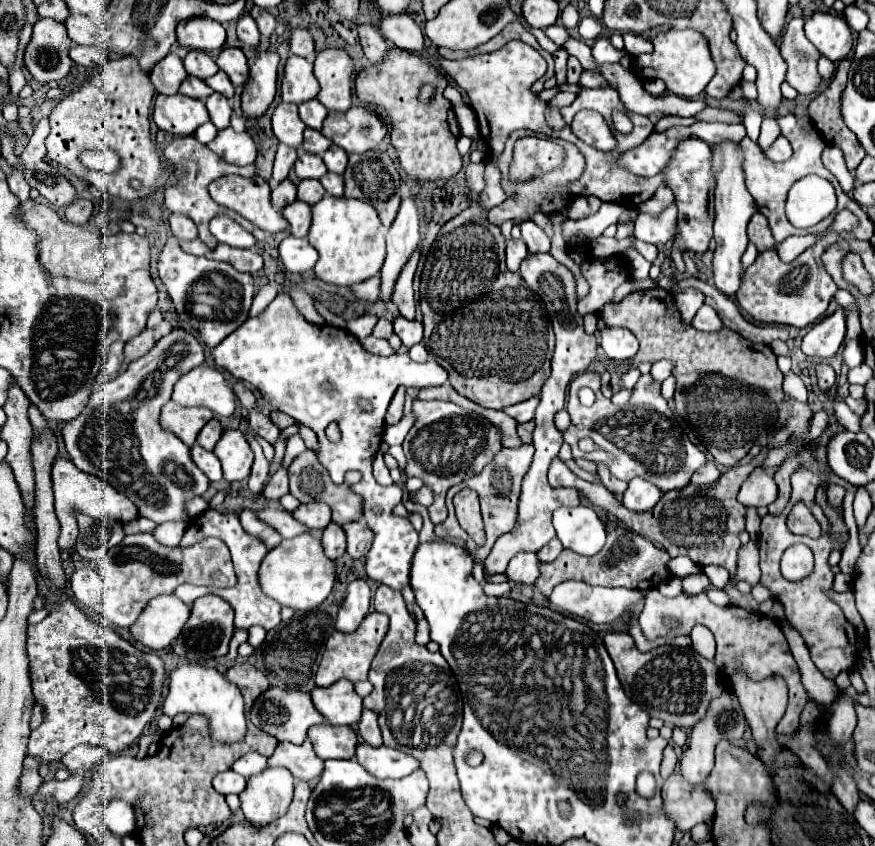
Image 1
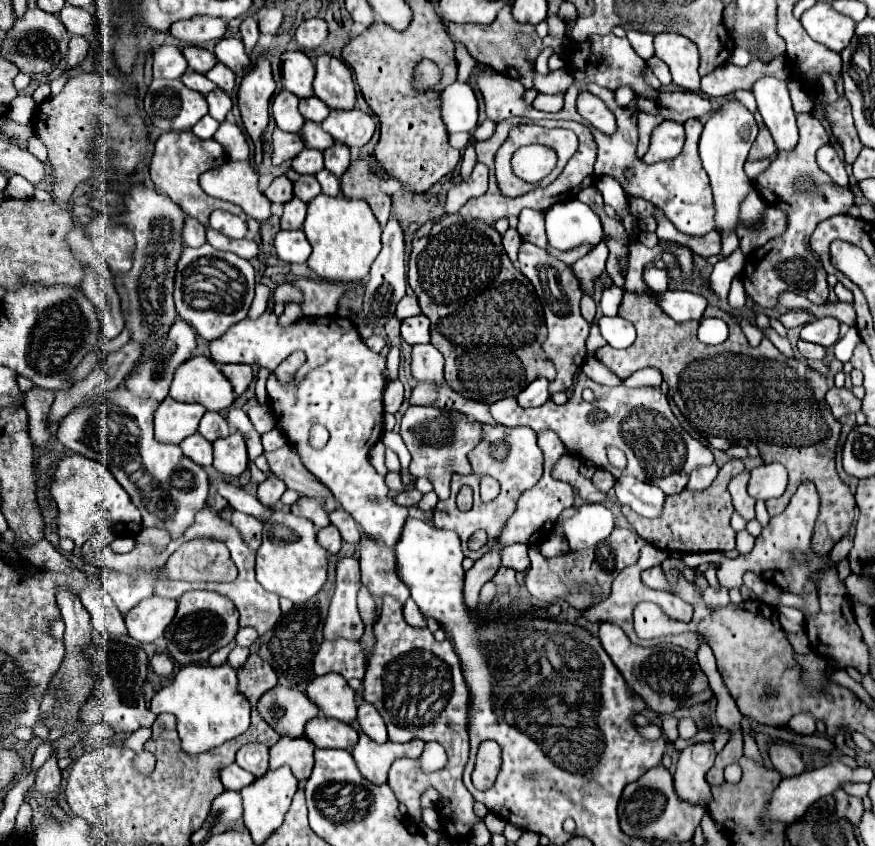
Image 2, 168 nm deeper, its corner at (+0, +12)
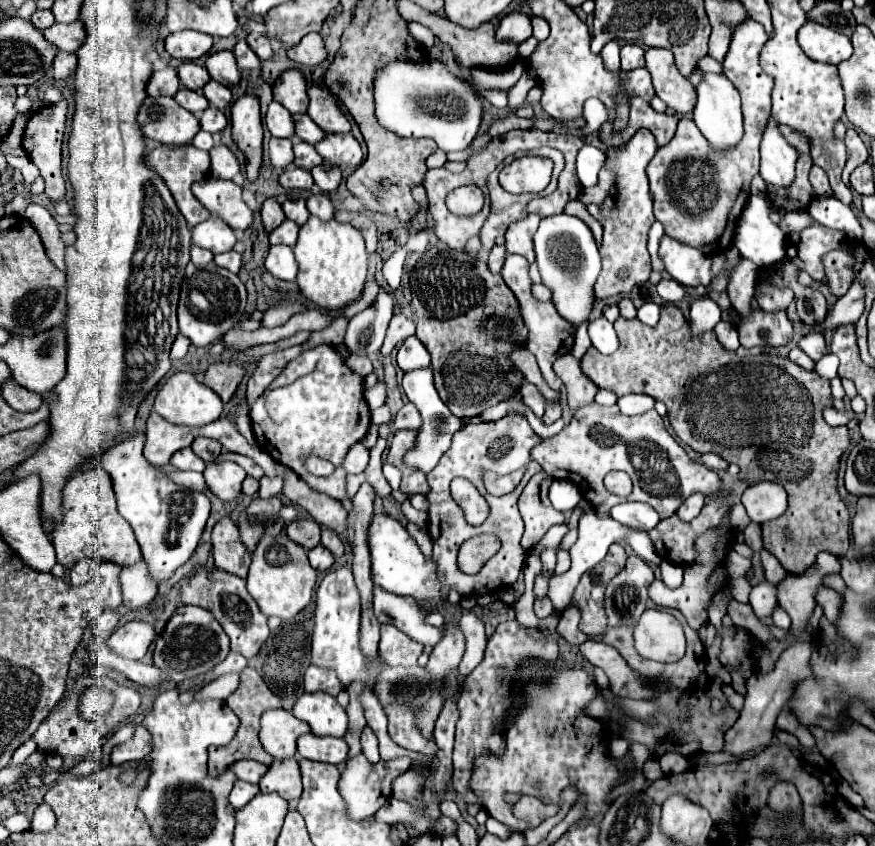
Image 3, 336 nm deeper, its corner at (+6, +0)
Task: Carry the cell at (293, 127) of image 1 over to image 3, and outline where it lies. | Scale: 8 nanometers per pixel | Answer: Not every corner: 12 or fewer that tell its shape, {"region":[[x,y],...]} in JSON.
{"region":[[272,101],[266,127],[274,137],[294,137],[290,111]]}

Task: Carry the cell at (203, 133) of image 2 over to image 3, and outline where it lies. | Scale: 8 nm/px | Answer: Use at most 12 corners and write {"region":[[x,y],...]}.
{"region":[[202,131],[192,139],[198,149],[210,151],[214,147],[212,135]]}

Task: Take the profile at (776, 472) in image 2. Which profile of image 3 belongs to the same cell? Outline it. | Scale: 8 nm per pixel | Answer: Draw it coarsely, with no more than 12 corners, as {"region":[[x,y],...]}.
{"region":[[774,481],[744,491],[742,505],[754,523],[786,511],[786,491]]}

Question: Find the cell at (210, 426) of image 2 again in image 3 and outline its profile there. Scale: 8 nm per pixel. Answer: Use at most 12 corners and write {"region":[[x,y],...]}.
{"region":[[196,437],[192,451],[206,463],[218,459],[222,445],[210,437]]}

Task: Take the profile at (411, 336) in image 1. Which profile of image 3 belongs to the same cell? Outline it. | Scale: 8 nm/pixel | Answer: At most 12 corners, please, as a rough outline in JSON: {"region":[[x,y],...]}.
{"region":[[412,335],[398,349],[402,371],[430,365],[430,353]]}

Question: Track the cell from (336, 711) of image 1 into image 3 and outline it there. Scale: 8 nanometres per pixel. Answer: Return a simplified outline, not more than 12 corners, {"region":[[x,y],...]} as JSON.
{"region":[[304,693],[294,715],[314,735],[344,737],[348,715],[336,697]]}

